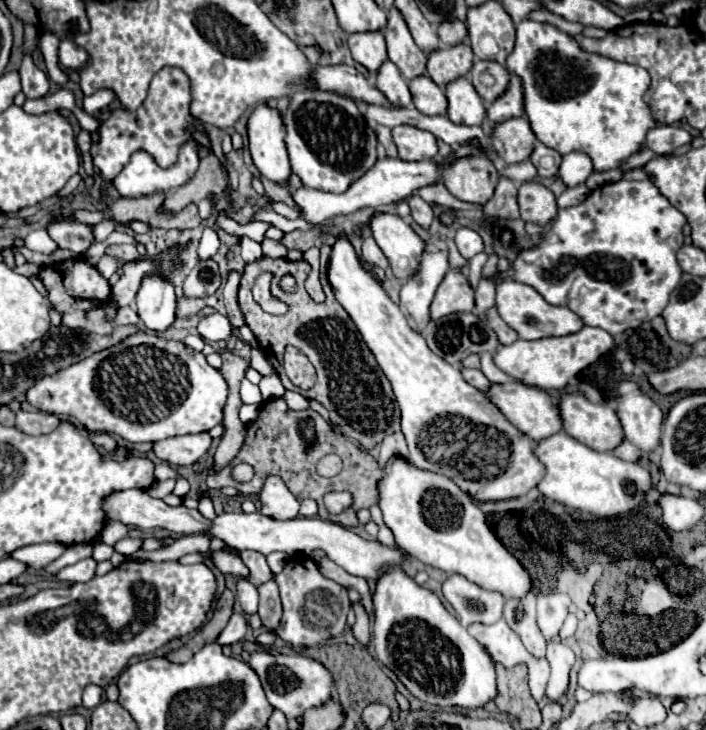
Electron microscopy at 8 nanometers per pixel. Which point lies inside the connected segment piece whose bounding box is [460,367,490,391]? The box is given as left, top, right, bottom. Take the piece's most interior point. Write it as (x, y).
(474, 376)

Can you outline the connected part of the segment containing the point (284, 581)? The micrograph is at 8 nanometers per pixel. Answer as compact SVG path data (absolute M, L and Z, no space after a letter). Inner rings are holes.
M242 551L240 553L242 563L250 569L250 577L264 577L264 581L274 579L278 589L280 589L280 599L282 599L282 619L280 625L276 627L276 635L294 645L294 647L310 647L310 645L318 645L322 641L328 641L330 637L336 637L344 631L346 627L346 615L350 609L350 599L348 599L348 591L322 577L316 563L310 557L290 557L288 565L284 567L282 573L272 575L264 555L256 553L256 551Z

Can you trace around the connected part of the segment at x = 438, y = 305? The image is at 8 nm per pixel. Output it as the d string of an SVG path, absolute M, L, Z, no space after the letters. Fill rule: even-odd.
M450 269L434 295L430 307L430 321L436 321L444 315L468 311L474 311L474 291L470 289L462 269Z

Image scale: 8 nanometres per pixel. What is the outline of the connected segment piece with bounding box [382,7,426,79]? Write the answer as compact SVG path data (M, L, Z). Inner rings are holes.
M396 7L388 11L388 23L382 33L388 45L388 59L400 69L404 79L426 73L426 53L414 43L406 21Z

